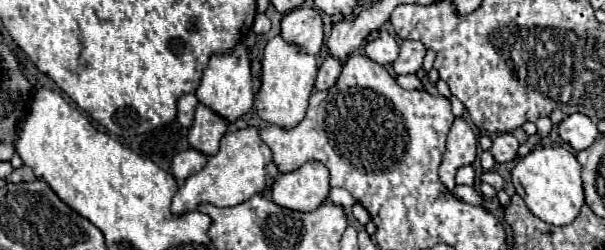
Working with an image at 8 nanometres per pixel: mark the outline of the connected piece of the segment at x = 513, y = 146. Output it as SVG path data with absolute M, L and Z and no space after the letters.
M505 133L505 135L497 135L493 139L491 155L495 157L497 163L507 163L517 157L517 149L519 149L519 141L513 135Z

